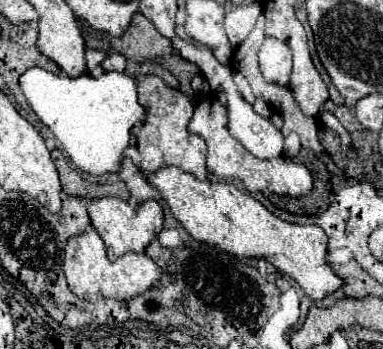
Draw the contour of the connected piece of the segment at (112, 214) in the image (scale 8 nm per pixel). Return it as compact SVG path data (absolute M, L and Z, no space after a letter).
M100 197L88 205L88 213L90 213L90 221L94 229L100 233L100 237L106 243L110 261L130 251L142 253L148 247L148 243L162 231L162 223L164 223L164 211L160 203L154 199L142 201L142 203L130 203L118 197Z

